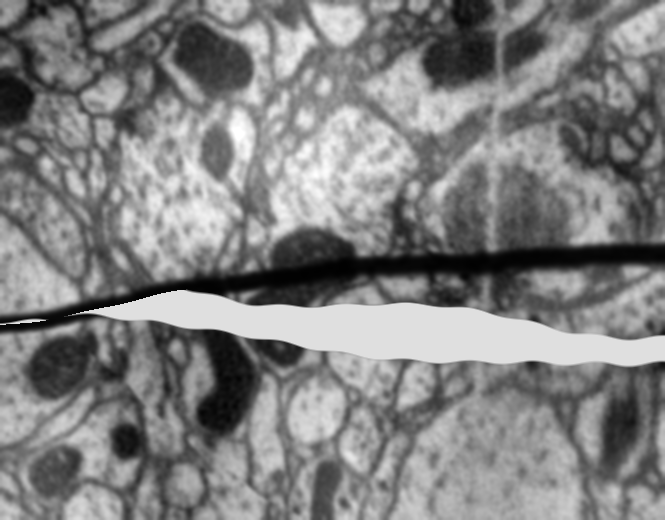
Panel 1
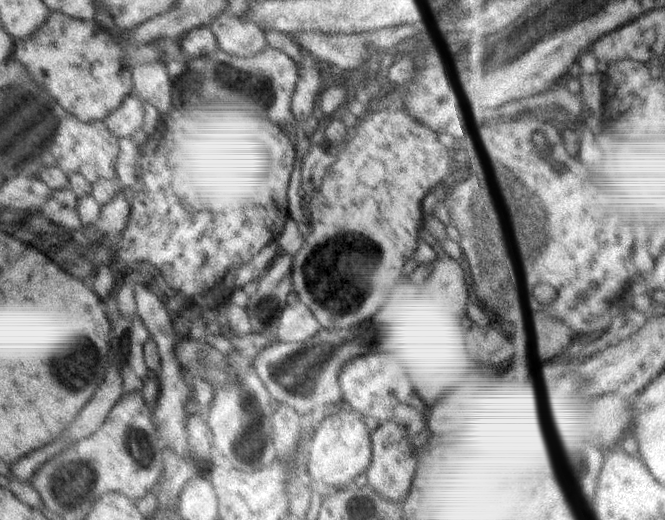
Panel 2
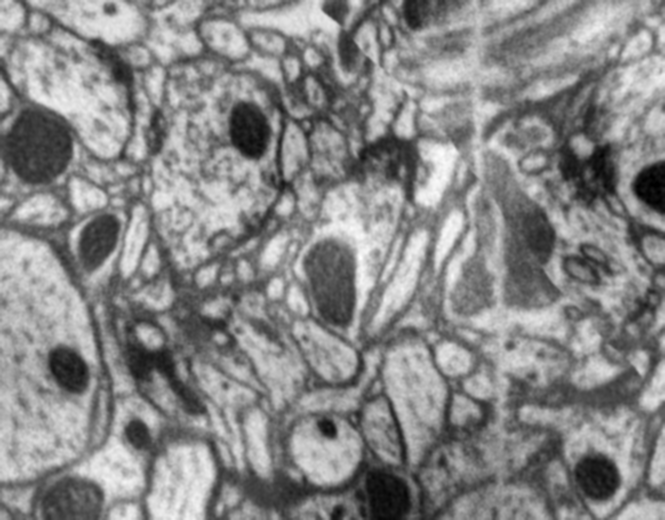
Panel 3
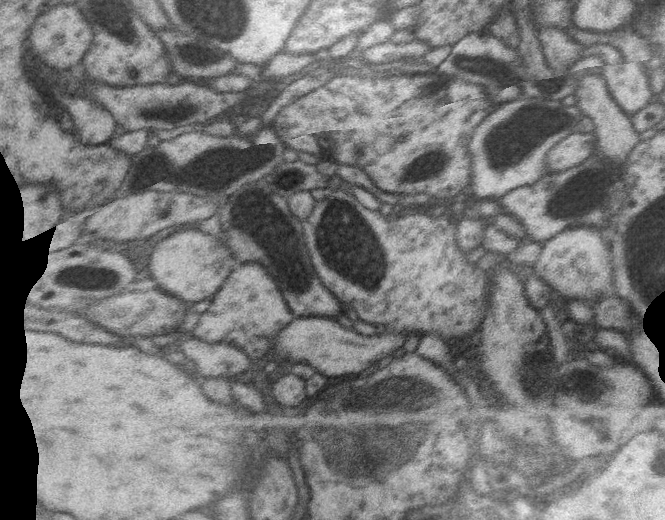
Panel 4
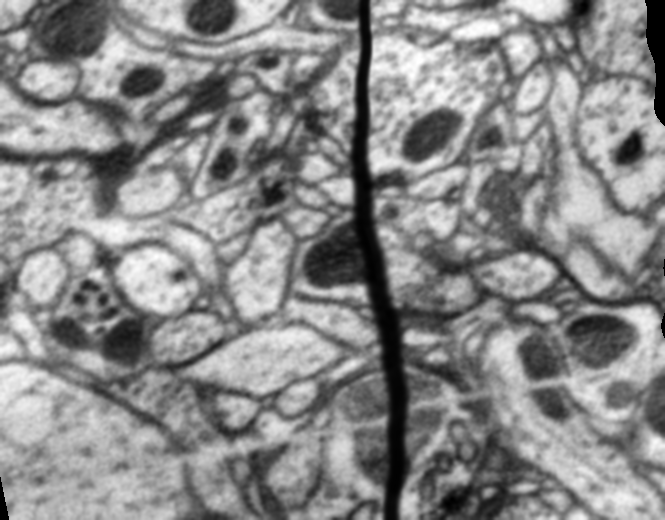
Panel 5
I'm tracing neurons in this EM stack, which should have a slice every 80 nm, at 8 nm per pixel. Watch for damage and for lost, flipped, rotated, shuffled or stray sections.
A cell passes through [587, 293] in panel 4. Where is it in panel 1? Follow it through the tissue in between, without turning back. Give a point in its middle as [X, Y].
[341, 25]

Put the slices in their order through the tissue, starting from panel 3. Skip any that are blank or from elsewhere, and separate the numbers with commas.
3, 5, 2, 1, 4

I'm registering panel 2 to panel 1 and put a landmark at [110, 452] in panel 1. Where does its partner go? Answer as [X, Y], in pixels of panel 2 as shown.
[131, 461]

